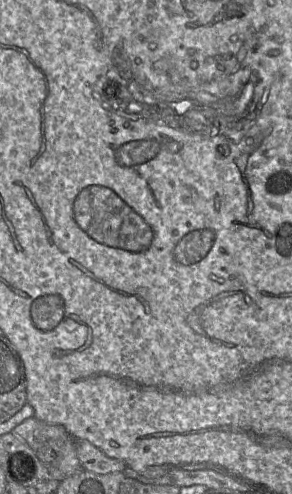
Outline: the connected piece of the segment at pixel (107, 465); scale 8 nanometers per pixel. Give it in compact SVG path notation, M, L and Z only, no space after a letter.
M75 440L77 457L85 471L95 474L123 472L127 466L118 459L108 457L87 440Z

